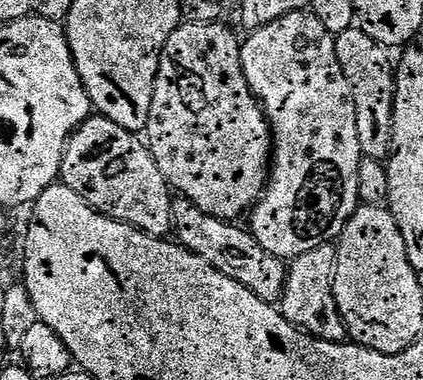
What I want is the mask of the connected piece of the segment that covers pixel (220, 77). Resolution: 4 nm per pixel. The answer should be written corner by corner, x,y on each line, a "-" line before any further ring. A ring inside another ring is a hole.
188,23
180,24
173,35
169,35
169,43
165,43
163,57
159,61
159,74
155,84
155,94
153,95
153,107
151,108
151,124
149,126
149,144
152,153
163,166
164,173
167,174
172,186
179,189
184,198
191,204
197,206
201,211
209,215
219,217
222,221
234,222
239,216
246,214
264,196
267,182
269,180
269,170
273,165
273,130
268,120
263,106
260,104
255,92
251,90
247,82
245,71
243,70
242,48
240,38
235,38
235,33
231,29
226,29
223,23

